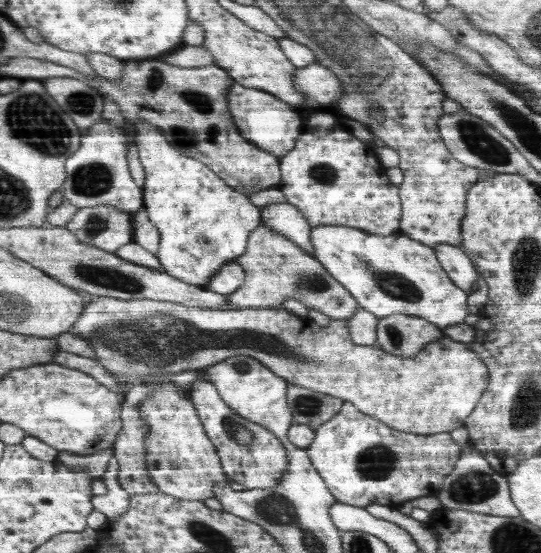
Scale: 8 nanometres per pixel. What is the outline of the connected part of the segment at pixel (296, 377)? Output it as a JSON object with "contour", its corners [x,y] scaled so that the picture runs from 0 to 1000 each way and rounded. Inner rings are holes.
{"contour":[[[183,537],[176,544],[159,550],[159,557],[146,573],[142,586],[137,593],[128,597],[131,604],[157,611],[165,618],[165,626],[176,633],[176,651],[194,662],[194,669],[201,669],[201,676],[213,680],[213,687],[220,694],[235,694],[235,691],[253,691],[266,687],[277,676],[331,676],[333,673],[346,673],[346,669],[375,667],[401,655],[412,655],[421,647],[438,644],[460,644],[479,651],[482,658],[490,658],[501,673],[530,685],[540,696],[562,698],[569,703],[590,707],[597,712],[610,712],[619,720],[628,720],[640,731],[641,727],[660,736],[671,749],[682,749],[688,756],[699,758],[702,763],[715,765],[715,770],[728,772],[730,778],[771,785],[771,787],[797,787],[813,783],[830,783],[837,778],[854,774],[876,745],[884,738],[885,725],[891,723],[893,711],[900,705],[900,694],[906,694],[906,669],[893,655],[891,647],[882,635],[871,633],[863,620],[841,618],[837,611],[821,606],[815,615],[797,618],[780,633],[771,638],[763,647],[745,649],[736,642],[719,640],[719,637],[701,629],[695,624],[664,624],[649,611],[647,591],[641,590],[641,577],[616,579],[612,575],[604,590],[590,590],[588,584],[579,582],[566,568],[545,561],[542,555],[516,557],[455,557],[438,559],[423,557],[416,561],[394,561],[379,557],[360,557],[351,553],[335,552],[312,544],[288,544],[279,541],[253,541],[229,544],[218,539]]]}

